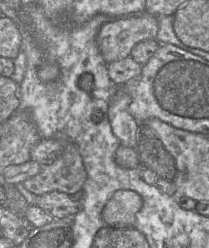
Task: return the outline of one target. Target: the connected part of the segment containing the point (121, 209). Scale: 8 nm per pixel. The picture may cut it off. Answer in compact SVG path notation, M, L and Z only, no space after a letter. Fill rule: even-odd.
M129 189L114 192L102 210L105 224L113 228L134 227L136 214L143 204L141 195Z

